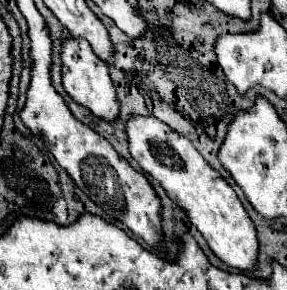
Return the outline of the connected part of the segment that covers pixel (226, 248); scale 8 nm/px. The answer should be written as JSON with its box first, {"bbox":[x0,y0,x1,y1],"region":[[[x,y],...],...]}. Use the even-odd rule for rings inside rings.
{"bbox":[126,116,258,270],"region":[[[130,116],[126,122],[126,134],[132,158],[166,190],[166,194],[180,208],[188,212],[190,222],[206,238],[214,254],[232,268],[252,270],[256,266],[258,254],[254,224],[230,184],[208,166],[192,142],[154,116]]]}

